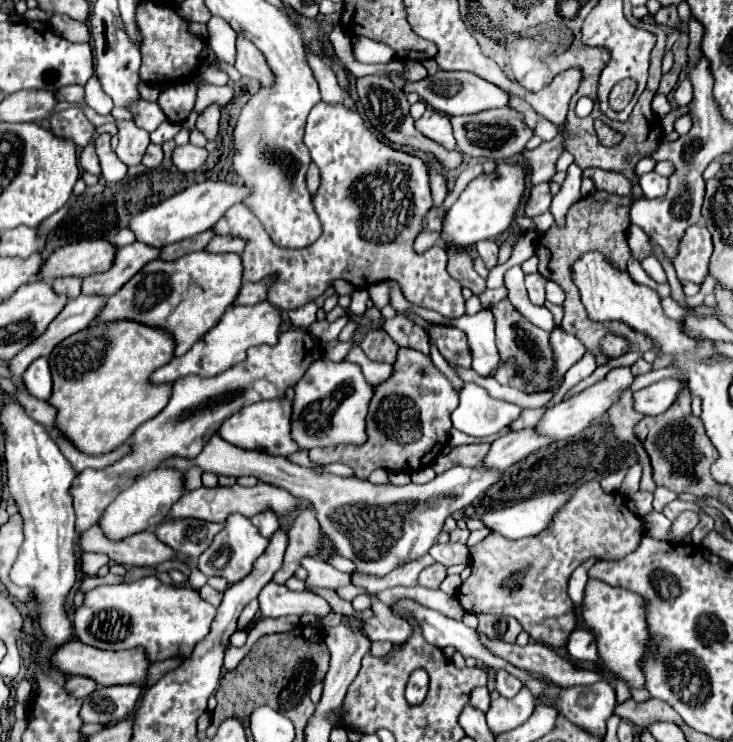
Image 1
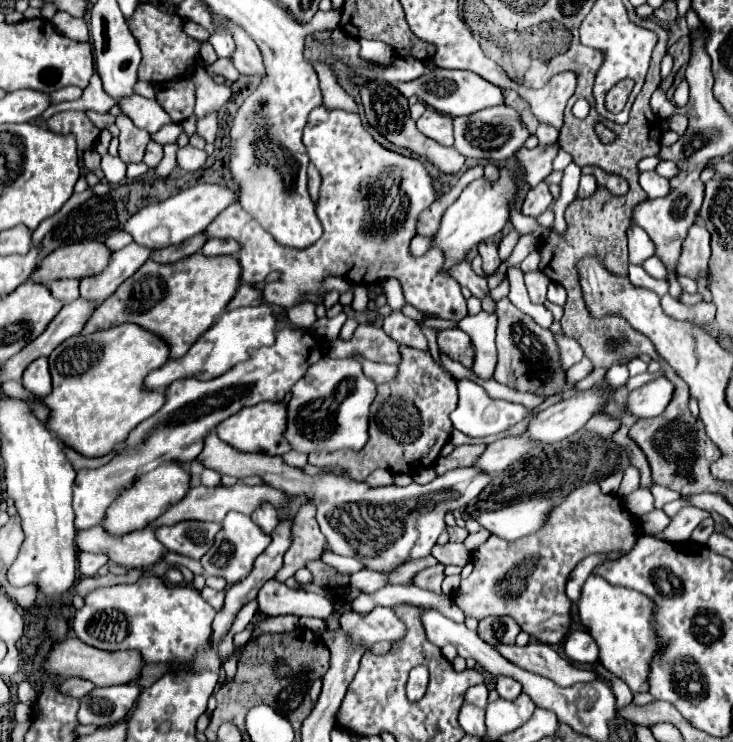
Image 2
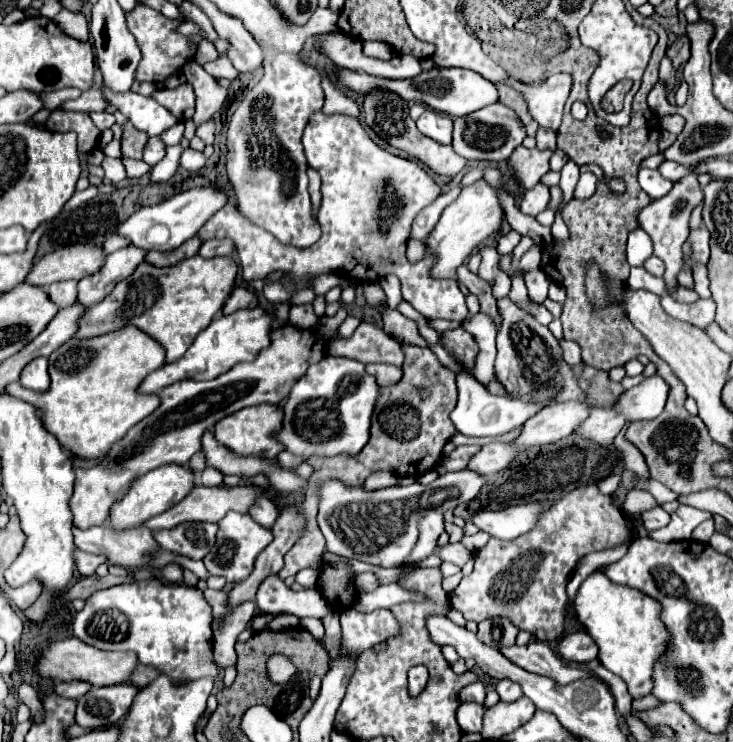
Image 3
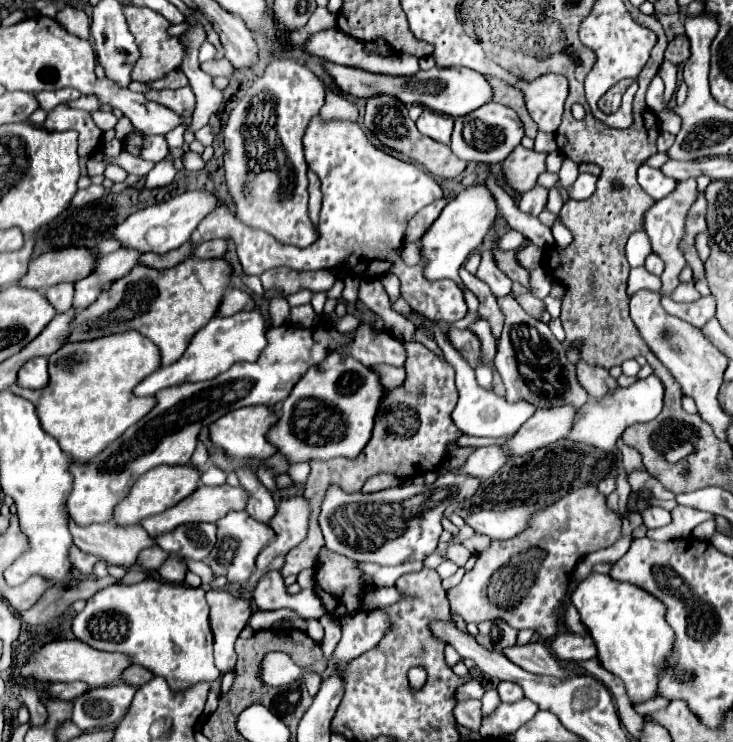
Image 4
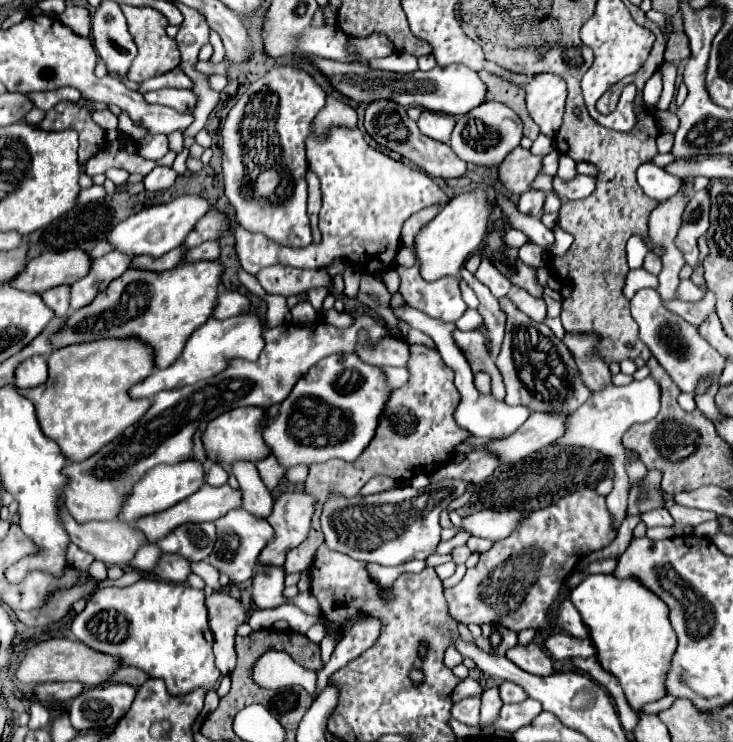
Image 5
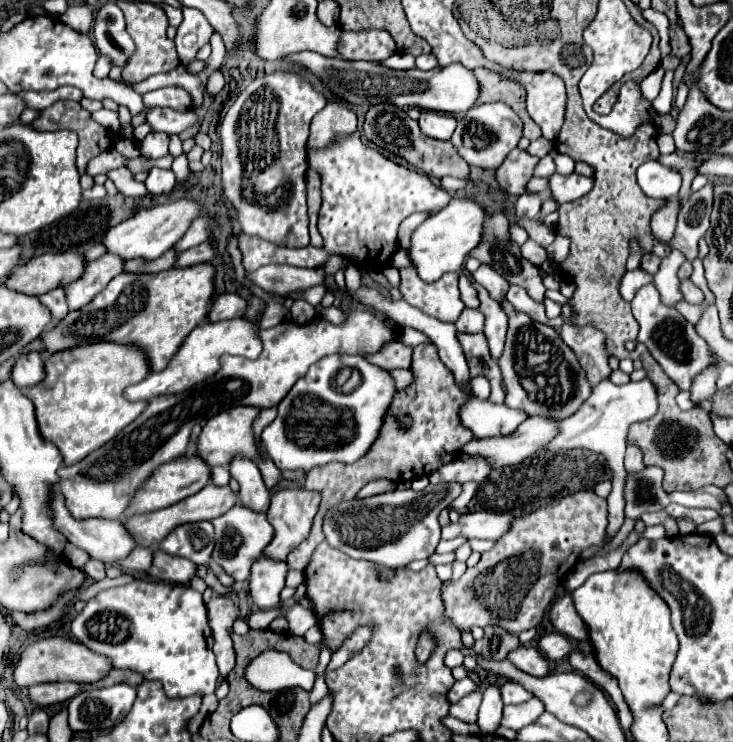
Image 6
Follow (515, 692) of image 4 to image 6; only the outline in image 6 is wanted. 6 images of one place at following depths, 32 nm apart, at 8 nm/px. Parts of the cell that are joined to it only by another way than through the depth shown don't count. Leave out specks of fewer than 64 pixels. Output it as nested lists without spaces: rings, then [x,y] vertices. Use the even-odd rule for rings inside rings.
[[[504,682],[500,686],[500,692],[502,692],[502,700],[504,704],[520,704],[520,702],[526,702],[532,698],[532,694],[528,690],[524,690],[520,684],[516,682]]]

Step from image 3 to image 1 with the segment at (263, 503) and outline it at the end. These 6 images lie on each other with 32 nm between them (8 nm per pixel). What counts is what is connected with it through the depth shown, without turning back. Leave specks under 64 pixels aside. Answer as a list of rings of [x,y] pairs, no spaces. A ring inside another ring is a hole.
[[[272,512],[256,514],[256,516],[252,518],[252,524],[256,524],[258,532],[260,532],[264,538],[272,538],[272,534],[280,528],[280,522],[278,522],[276,514],[272,514]]]

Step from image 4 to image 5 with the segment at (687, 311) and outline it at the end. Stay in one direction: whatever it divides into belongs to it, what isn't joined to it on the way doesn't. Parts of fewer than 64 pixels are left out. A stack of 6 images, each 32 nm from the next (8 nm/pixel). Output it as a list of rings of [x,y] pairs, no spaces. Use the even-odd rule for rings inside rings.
[[[706,289],[706,295],[696,304],[674,300],[665,302],[665,307],[681,316],[690,324],[699,327],[702,322],[715,310],[715,295]]]

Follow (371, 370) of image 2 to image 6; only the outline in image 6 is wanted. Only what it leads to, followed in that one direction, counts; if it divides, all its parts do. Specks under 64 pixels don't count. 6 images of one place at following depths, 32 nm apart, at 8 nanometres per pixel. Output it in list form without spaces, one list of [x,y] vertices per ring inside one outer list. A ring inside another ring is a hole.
[[[388,370],[388,372],[390,372],[390,376],[392,376],[398,390],[406,388],[412,382],[412,372],[410,370]]]

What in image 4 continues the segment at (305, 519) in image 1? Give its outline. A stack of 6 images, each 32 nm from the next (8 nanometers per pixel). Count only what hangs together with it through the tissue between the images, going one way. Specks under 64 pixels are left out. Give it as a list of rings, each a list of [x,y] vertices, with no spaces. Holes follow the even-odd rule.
[[[404,344],[406,346],[406,380],[404,384],[384,390],[384,400],[380,402],[376,424],[372,430],[370,444],[360,452],[360,456],[348,458],[332,458],[332,460],[312,460],[310,476],[304,486],[304,498],[310,506],[310,528],[306,540],[302,540],[296,548],[286,554],[286,564],[280,570],[282,576],[298,574],[304,568],[314,568],[318,562],[320,548],[324,548],[324,536],[318,530],[318,512],[324,490],[330,484],[338,484],[346,492],[356,492],[364,486],[364,482],[380,472],[388,472],[400,480],[422,476],[430,470],[436,470],[446,458],[446,446],[456,442],[460,430],[454,426],[450,414],[456,406],[458,392],[454,386],[452,366],[442,362],[434,352],[430,352],[422,344]]]

